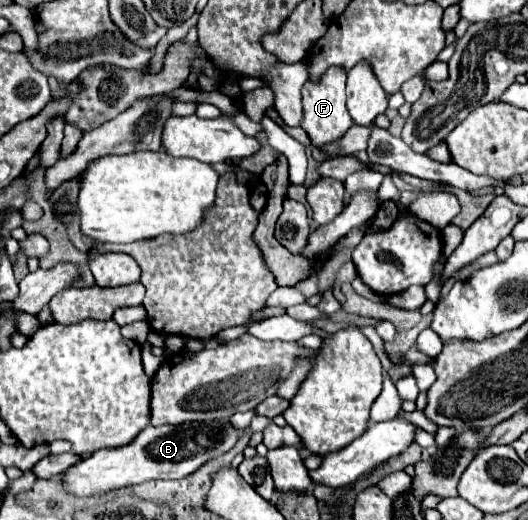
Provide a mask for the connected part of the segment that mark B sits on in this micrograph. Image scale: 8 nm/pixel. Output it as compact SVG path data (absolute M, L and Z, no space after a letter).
M229 418L211 422L189 422L181 426L147 426L129 444L117 446L113 450L97 450L89 458L83 458L77 466L71 466L65 474L63 486L77 496L93 496L155 478L179 480L193 474L193 470L199 470L209 460L229 452L239 436L241 430L237 430L229 422Z

